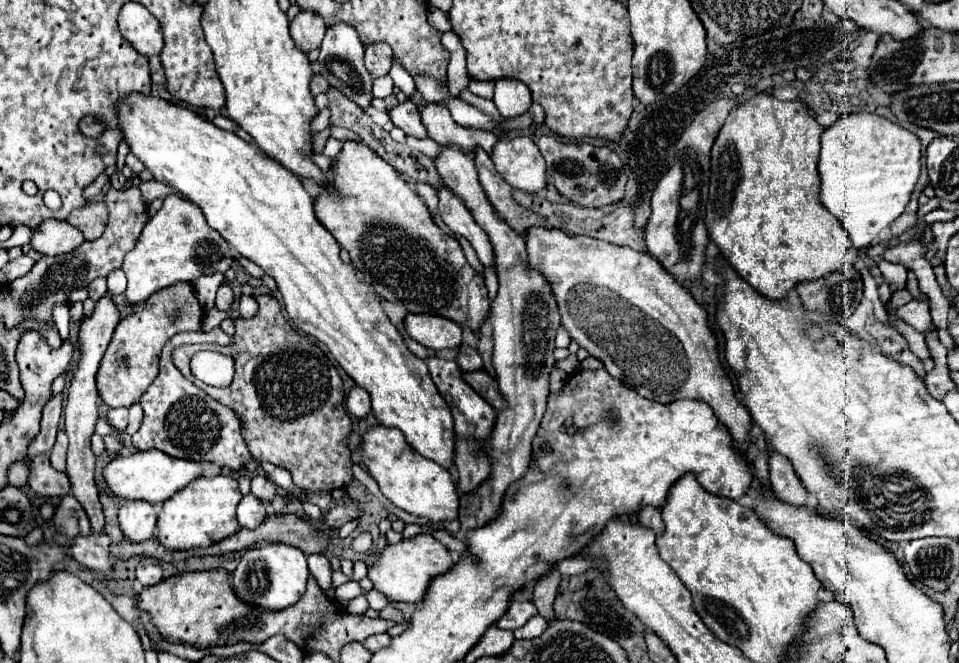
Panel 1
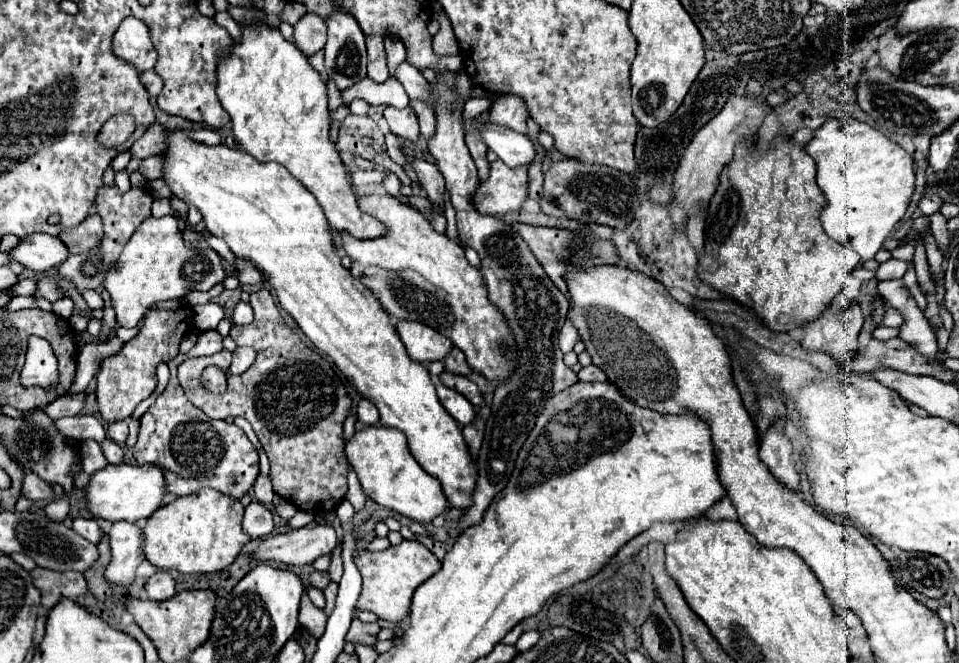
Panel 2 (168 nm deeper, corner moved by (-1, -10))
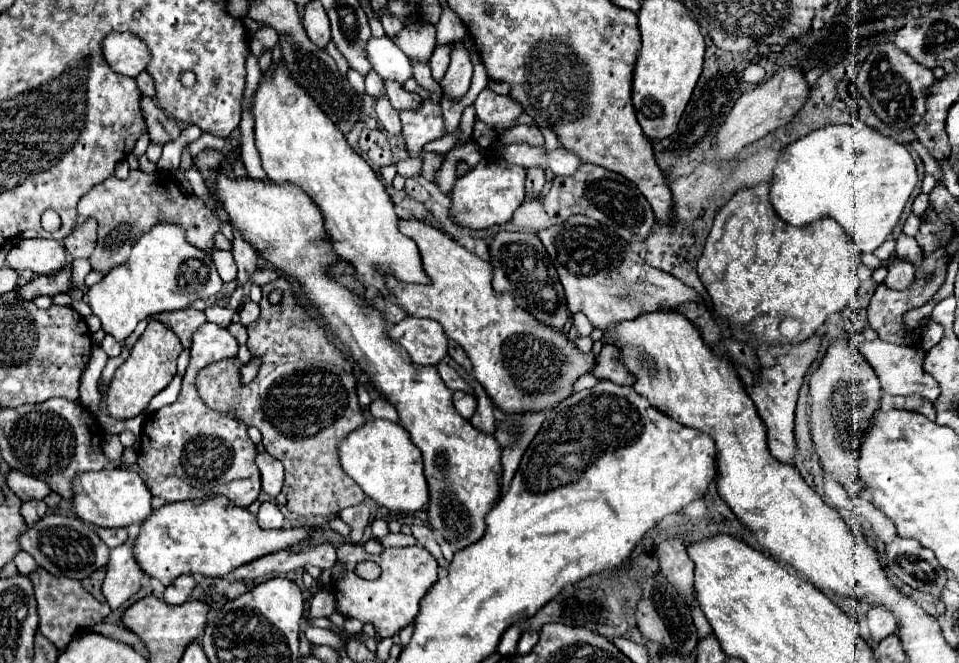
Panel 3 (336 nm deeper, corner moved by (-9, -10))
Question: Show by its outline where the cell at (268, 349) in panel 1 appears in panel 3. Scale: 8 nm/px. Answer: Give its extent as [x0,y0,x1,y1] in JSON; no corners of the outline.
[195,278,365,518]

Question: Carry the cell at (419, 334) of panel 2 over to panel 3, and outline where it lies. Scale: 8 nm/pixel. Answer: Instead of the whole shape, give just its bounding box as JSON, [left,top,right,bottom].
[389,316,449,364]

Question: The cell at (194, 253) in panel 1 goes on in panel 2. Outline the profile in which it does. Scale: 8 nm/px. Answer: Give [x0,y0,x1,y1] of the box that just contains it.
[103,216,225,328]

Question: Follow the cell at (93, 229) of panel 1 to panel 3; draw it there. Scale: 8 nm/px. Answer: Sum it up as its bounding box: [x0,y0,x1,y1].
[65,218,97,258]

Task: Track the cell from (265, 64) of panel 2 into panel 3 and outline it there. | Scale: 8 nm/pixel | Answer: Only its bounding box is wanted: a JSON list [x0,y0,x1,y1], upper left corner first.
[251,62,429,290]

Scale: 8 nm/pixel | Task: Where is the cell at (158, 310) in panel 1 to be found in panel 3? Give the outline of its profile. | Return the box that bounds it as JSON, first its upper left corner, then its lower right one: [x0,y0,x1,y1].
[107,320,183,420]

